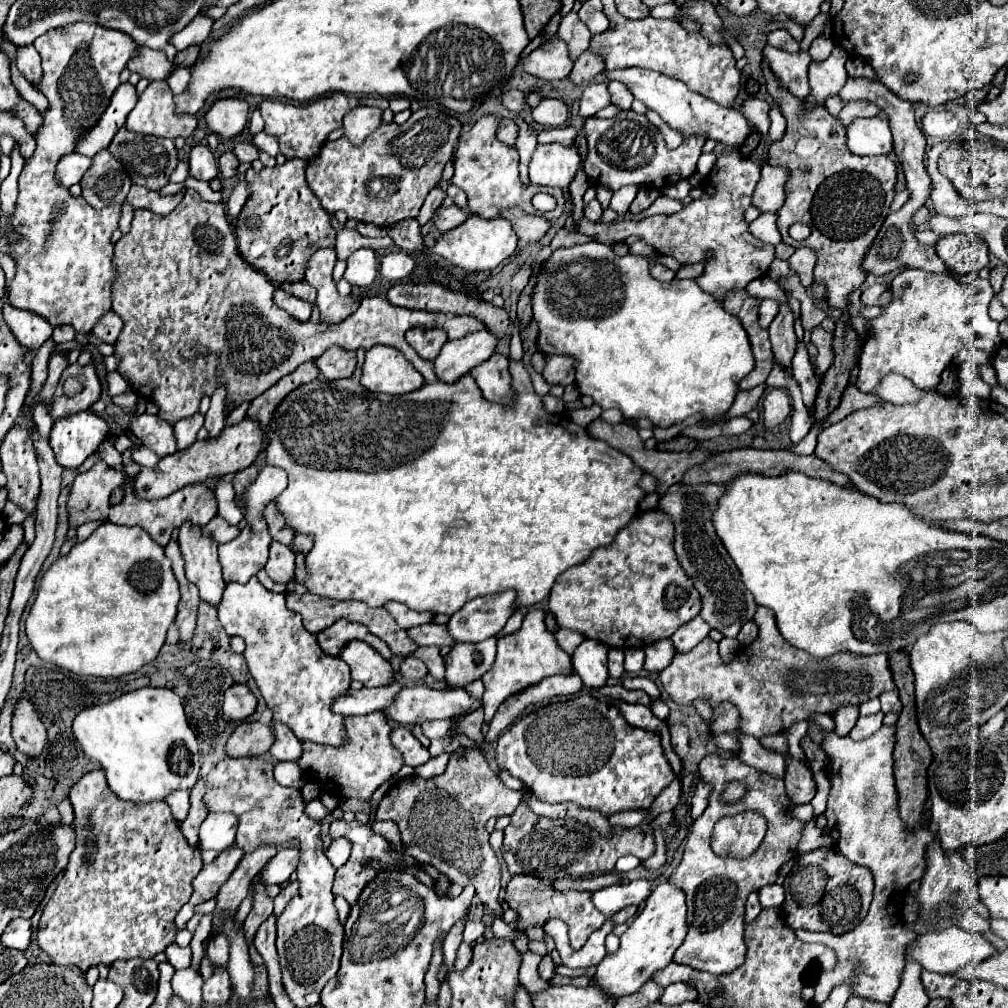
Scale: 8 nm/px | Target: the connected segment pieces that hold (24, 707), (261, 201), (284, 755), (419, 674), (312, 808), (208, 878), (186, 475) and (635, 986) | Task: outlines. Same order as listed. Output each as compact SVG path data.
M26 695L14 711L12 737L16 741L16 747L24 755L40 757L44 753L44 745L46 745L48 735L44 731L44 723L38 719L38 715L36 715L32 703L26 699Z
M288 159L284 165L272 169L248 169L244 177L252 195L236 219L238 249L252 267L276 285L302 281L312 251L336 245L336 231L330 223L332 215L322 209L316 195L308 189L304 167L304 159Z
M274 723L272 725L276 741L270 749L270 755L276 761L296 761L302 755L302 741L296 739L296 735L292 735L292 731L288 727L284 727L282 723Z
M408 657L408 659L404 659L404 661L402 661L402 665L400 665L400 671L398 671L398 673L400 673L404 679L418 681L418 679L422 679L428 671L426 671L426 667L424 667L424 663L422 663L422 661Z
M312 799L312 801L306 805L306 815L308 815L308 817L312 817L312 819L322 821L324 817L328 817L328 815L330 815L330 811L322 805L322 801L320 801L320 799Z
M232 845L226 851L222 851L212 863L202 867L198 877L192 881L194 891L192 891L190 901L180 909L180 915L176 915L176 927L178 929L186 927L188 919L194 915L196 905L212 899L218 893L224 879L228 879L228 875L232 875L232 871L238 867L242 857L244 857L244 851L238 849L236 845Z
M244 417L240 423L224 427L218 437L208 437L204 441L196 441L184 451L176 451L168 457L162 457L156 469L142 469L136 475L136 493L144 499L162 499L168 497L172 491L178 491L190 483L206 483L212 477L224 477L228 473L238 473L254 463L258 453L266 443L266 429L252 417Z
M672 883L658 885L656 891L652 891L650 899L646 901L644 909L634 917L632 925L620 937L622 939L620 949L614 955L606 955L604 961L598 965L594 983L600 985L606 993L614 995L614 999L636 993L648 979L652 979L656 971L660 971L672 961L672 955L684 941L686 931L688 925L686 925L684 891L672 887Z

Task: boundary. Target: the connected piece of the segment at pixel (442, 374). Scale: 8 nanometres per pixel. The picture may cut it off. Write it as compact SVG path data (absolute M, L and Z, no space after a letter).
M474 331L456 341L446 341L440 355L434 359L434 371L438 379L446 383L454 383L462 375L466 375L472 367L486 361L494 349L498 339L490 331Z

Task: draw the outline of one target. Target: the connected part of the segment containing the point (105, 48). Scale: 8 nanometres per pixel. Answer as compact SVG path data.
M74 23L74 25L66 25L66 27L60 27L60 29L56 29L56 31L48 31L46 35L40 35L36 41L34 41L34 47L36 47L36 51L40 53L40 57L42 57L42 69L44 69L44 77L42 77L42 83L38 85L40 87L40 91L48 97L48 101L50 101L50 111L46 111L44 113L44 127L36 133L36 151L34 151L34 155L26 161L26 165L24 165L24 171L20 173L20 195L18 195L18 203L16 203L16 213L14 213L14 219L12 219L12 227L22 235L22 241L16 245L16 247L12 247L12 257L14 257L14 261L16 261L16 277L14 277L14 281L10 283L10 303L14 305L14 307L18 307L18 309L26 309L26 311L32 311L32 313L38 313L38 315L42 315L46 321L50 321L50 325L71 325L75 330L75 341L81 344L84 348L89 344L87 335L90 333L92 327L96 324L96 321L100 319L100 317L104 317L110 309L112 309L112 283L116 281L116 267L114 267L114 263L112 263L112 255L114 255L114 245L112 245L112 233L114 233L114 229L118 229L118 219L120 219L120 209L114 205L114 207L106 207L104 209L104 215L102 215L102 211L96 211L94 207L90 207L82 197L72 197L70 195L70 191L68 189L64 189L64 187L60 187L58 185L58 181L54 179L54 167L56 167L56 161L60 159L60 155L64 155L64 153L68 153L68 151L74 151L74 143L76 143L76 139L80 137L80 133L84 133L88 127L92 127L96 121L98 121L98 117L104 113L104 109L108 107L108 103L110 103L110 97L112 97L112 93L114 93L114 89L118 87L118 77L120 77L120 73L122 73L122 69L126 67L126 63L132 59L132 57L136 57L136 51L140 49L138 47L138 43L130 37L130 35L126 35L124 31L116 31L116 29L104 29L104 27L100 27L100 25L96 25L96 23Z

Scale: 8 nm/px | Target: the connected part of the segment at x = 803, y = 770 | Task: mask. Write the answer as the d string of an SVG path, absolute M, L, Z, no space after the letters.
M786 753L784 757L788 759L788 767L786 767L786 773L784 773L788 797L792 799L794 805L810 803L812 797L816 795L816 783L814 783L812 771L808 769L808 765L804 761L792 757L790 753Z

